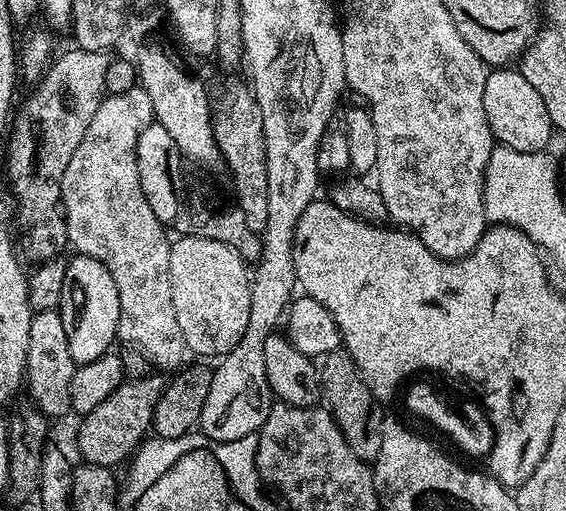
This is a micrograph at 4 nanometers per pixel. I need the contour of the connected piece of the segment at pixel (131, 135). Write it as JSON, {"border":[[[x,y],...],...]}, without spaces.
{"border":[[[138,84],[129,92],[107,94],[97,108],[97,116],[93,116],[93,124],[89,124],[89,132],[85,132],[81,144],[77,144],[73,160],[69,160],[63,206],[67,212],[67,241],[70,249],[101,260],[101,264],[109,268],[113,284],[117,284],[117,296],[121,296],[118,341],[127,342],[123,344],[142,350],[152,367],[160,371],[175,372],[184,365],[183,357],[188,357],[189,351],[181,336],[181,324],[177,324],[177,312],[173,308],[173,288],[169,272],[171,242],[163,231],[166,230],[164,223],[153,216],[153,208],[149,208],[145,192],[141,192],[141,186],[137,186],[137,182],[141,182],[137,170],[137,140],[140,132],[152,122],[154,116],[149,92],[145,92]]]}

